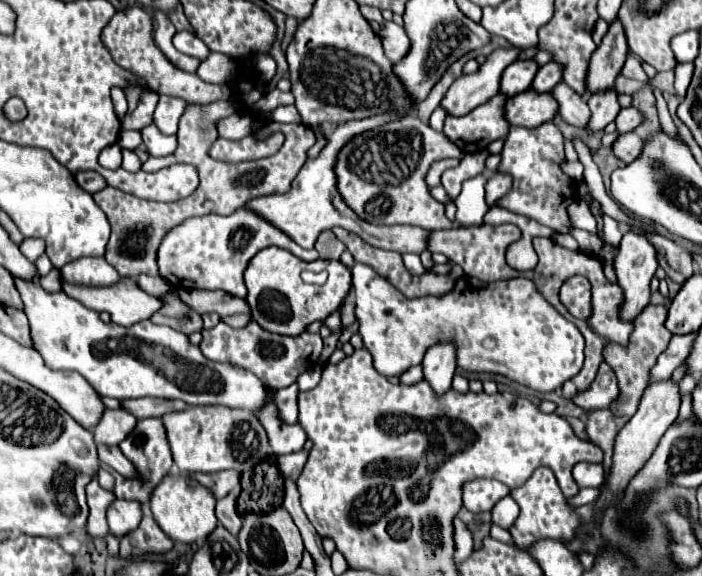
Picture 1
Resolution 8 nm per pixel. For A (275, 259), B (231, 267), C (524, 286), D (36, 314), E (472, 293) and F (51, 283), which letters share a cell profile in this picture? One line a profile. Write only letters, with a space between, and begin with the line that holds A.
A
B
C E
D
F

